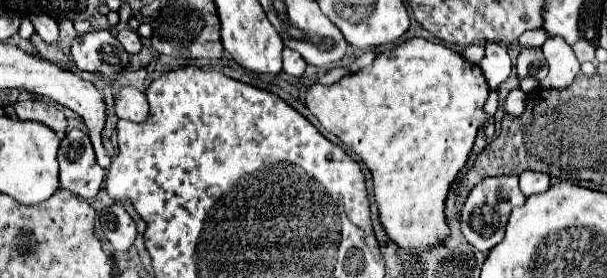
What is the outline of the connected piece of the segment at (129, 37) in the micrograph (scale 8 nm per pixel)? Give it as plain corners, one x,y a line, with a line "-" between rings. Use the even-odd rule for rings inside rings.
124,27
124,29
120,29
120,33
118,33
116,37
120,39
120,43
124,45
124,49
126,49
128,53
132,53
132,55
140,53
142,43
140,43
140,35
138,35
136,31
132,31
130,27

